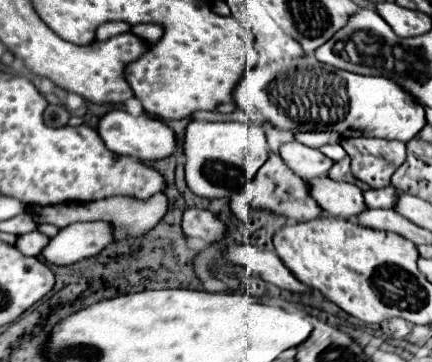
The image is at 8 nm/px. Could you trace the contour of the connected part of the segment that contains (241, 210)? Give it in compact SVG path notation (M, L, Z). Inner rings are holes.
M237 192L231 196L231 210L247 224L253 220L253 206L249 204L249 198L245 196L245 192Z

